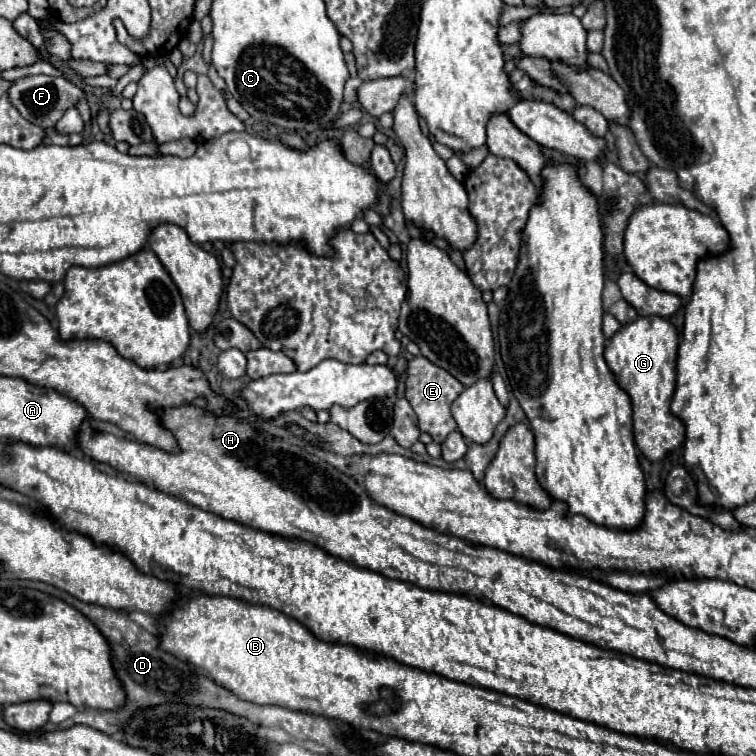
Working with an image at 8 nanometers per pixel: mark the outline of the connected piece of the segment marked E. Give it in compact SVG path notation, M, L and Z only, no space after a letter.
M413 356L409 360L407 382L405 382L405 398L411 402L417 418L419 418L419 430L431 434L431 438L437 444L443 444L445 438L453 430L457 430L457 424L451 416L451 404L461 392L463 392L463 384L457 378L453 378L449 372L445 372L443 368L429 362L425 356Z

